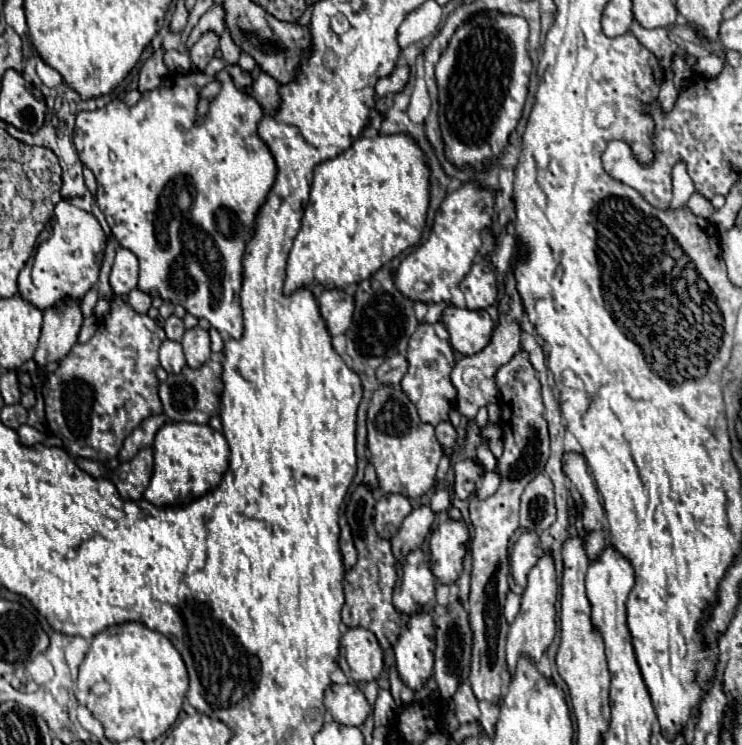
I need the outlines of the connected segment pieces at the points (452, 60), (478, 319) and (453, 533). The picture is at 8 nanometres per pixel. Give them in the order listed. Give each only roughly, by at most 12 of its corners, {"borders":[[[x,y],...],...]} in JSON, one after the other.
{"borders":[[[479,11],[435,65],[453,165],[505,151],[529,89],[529,25]],[[455,303],[441,323],[453,349],[473,355],[489,343],[495,323],[485,309]],[[443,521],[429,539],[429,569],[451,585],[463,571],[469,529]]]}

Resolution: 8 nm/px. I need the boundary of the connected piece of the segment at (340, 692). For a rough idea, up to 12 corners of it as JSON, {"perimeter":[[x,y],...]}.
{"perimeter":[[331,685],[325,707],[341,725],[371,711],[357,685]]}

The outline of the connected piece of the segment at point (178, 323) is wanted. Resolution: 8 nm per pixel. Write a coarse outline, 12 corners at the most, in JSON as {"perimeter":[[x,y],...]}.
{"perimeter":[[175,315],[165,321],[167,339],[181,341],[183,321]]}

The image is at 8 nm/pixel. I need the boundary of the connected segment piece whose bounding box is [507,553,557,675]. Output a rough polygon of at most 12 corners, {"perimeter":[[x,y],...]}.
{"perimeter":[[551,553],[531,569],[507,637],[507,669],[553,643],[557,581]]}

